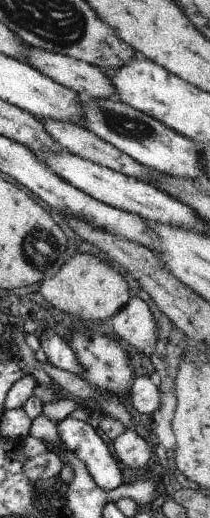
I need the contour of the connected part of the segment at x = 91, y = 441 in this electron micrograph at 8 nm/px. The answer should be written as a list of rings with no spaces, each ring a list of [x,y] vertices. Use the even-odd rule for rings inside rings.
[[[68,415],[57,423],[57,430],[62,445],[84,464],[99,488],[107,492],[122,484],[122,475],[106,443],[84,417]]]

